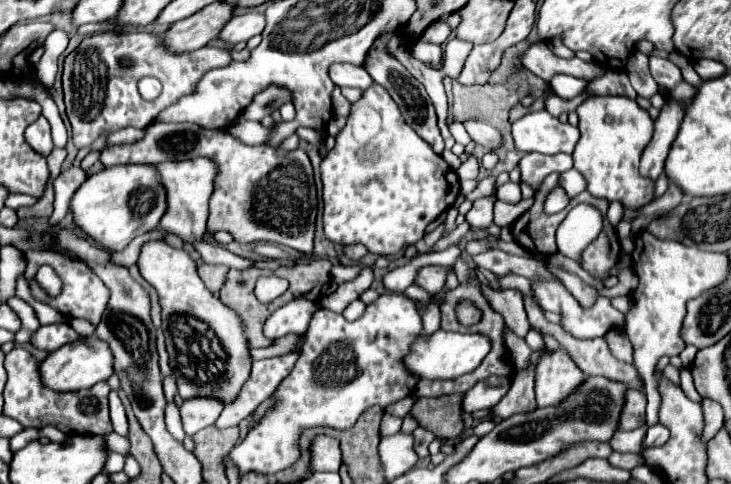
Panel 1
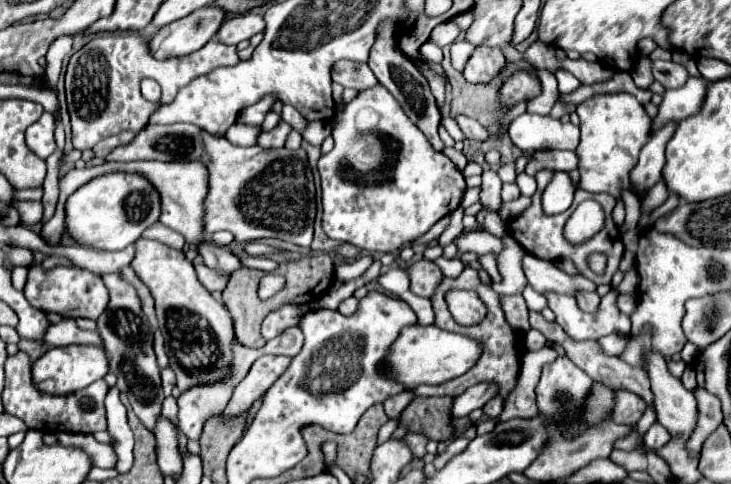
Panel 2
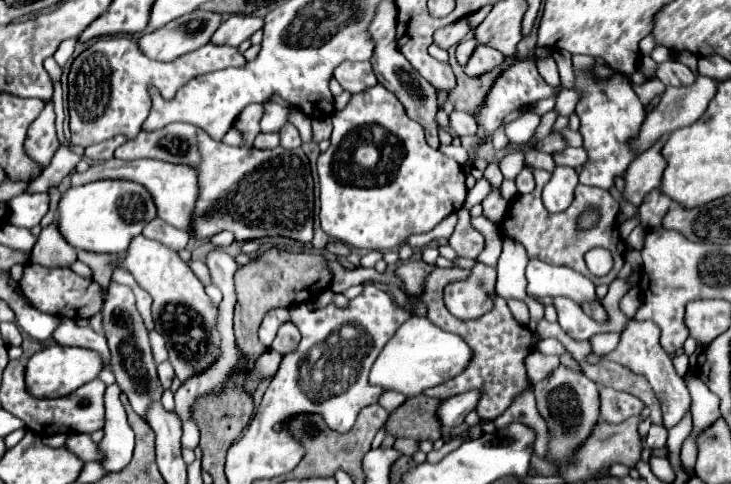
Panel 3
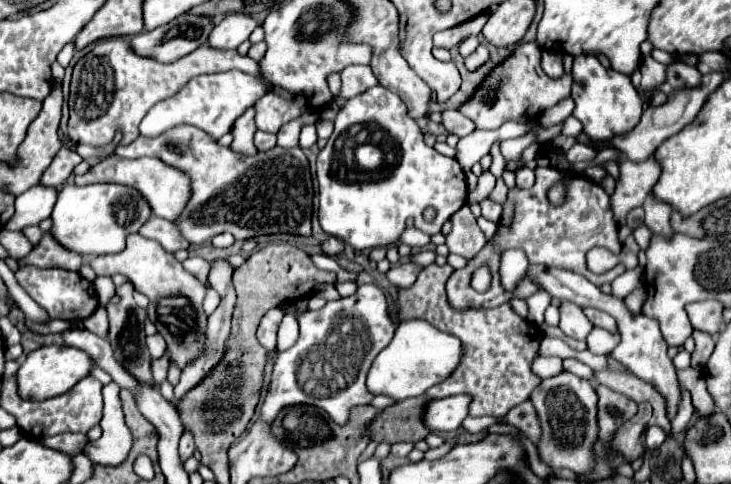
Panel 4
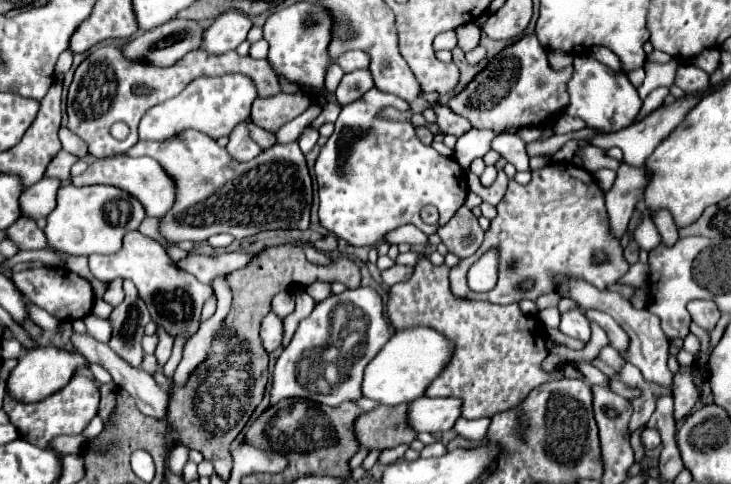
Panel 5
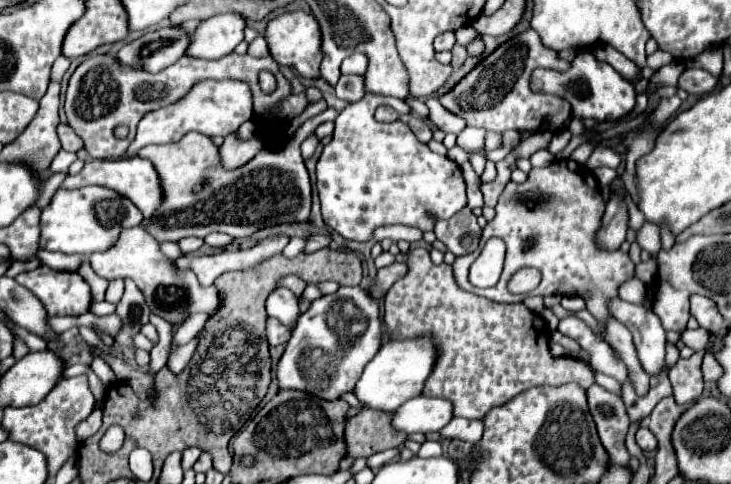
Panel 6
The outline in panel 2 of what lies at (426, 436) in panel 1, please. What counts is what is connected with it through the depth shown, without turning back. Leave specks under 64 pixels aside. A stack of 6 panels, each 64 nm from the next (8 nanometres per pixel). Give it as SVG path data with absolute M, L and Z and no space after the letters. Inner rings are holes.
M406 434L402 440L410 446L410 450L412 450L412 454L416 458L422 458L426 454L426 442L428 440L424 436L420 436L420 434Z

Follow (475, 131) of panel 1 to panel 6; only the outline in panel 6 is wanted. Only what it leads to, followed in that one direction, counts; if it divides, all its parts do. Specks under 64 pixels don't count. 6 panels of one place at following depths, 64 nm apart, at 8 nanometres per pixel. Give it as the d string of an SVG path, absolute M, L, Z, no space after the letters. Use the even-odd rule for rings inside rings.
M430 96L430 98L426 100L426 106L428 106L428 112L430 112L430 114L428 114L428 120L430 120L434 126L438 126L440 130L452 132L452 134L460 134L460 130L466 126L466 122L464 122L460 116L448 112L448 110L438 102L438 98Z

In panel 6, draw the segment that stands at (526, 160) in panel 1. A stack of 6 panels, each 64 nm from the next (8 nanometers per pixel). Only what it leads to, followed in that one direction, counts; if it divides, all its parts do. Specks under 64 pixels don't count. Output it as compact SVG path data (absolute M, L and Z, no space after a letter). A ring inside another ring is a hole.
M598 146L592 156L586 162L586 168L594 170L600 166L608 166L608 168L618 168L622 162L622 156L614 150L614 148L606 148L606 146Z

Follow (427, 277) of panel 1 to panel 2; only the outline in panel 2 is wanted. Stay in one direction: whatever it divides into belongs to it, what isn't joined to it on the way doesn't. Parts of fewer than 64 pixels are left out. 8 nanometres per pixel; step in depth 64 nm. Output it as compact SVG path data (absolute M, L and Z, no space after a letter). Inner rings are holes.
M420 260L420 262L414 262L408 266L408 278L410 278L410 290L414 294L430 298L432 290L440 284L440 278L444 278L444 276L434 262Z

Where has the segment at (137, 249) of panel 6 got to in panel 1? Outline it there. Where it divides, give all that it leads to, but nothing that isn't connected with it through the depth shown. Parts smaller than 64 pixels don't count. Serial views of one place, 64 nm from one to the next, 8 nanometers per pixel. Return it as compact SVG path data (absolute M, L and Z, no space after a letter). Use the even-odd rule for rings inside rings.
M150 240L140 250L138 270L140 270L142 278L154 286L154 290L158 292L158 298L160 298L162 316L164 316L162 330L166 336L166 344L170 348L168 350L170 368L178 382L178 394L182 398L192 398L192 394L216 394L222 400L230 402L238 394L238 390L242 388L242 384L246 382L246 378L250 374L248 344L246 344L246 338L242 332L240 318L204 286L204 282L198 278L194 260L184 250L176 250L168 244L164 244L162 240Z

